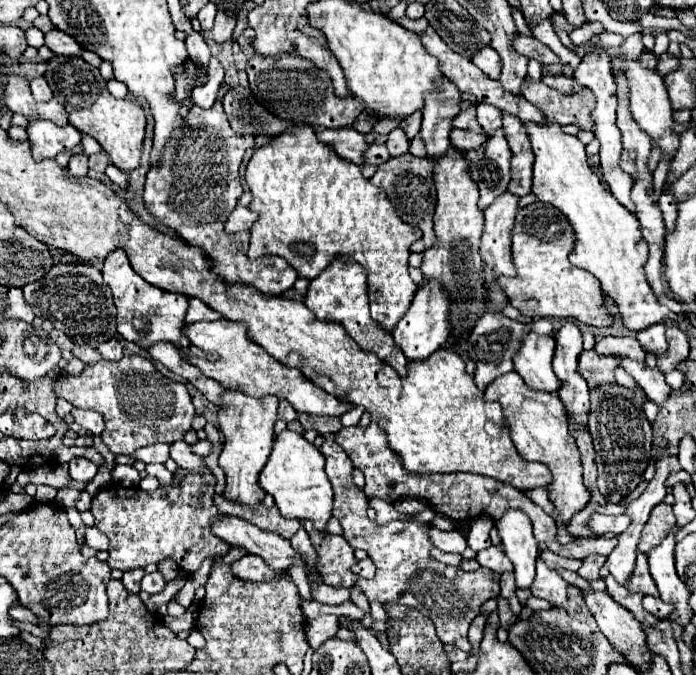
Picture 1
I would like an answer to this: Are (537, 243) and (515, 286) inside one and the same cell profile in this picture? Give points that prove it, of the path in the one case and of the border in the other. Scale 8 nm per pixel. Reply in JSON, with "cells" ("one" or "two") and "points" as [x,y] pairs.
{"cells":"one","points":[[533,267]]}

